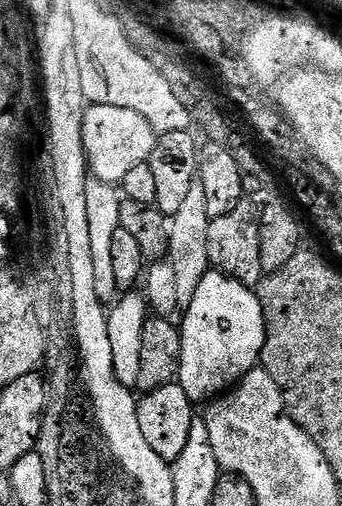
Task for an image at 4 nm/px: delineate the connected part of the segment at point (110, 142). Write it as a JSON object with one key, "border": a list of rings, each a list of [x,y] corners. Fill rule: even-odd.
{"border":[[[89,104],[81,117],[81,141],[85,147],[88,171],[105,184],[117,186],[123,178],[127,178],[133,167],[148,161],[155,143],[155,133],[145,118],[135,114],[135,110]]]}

